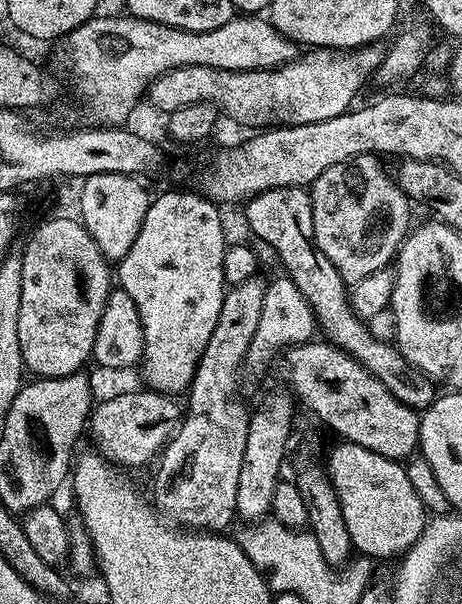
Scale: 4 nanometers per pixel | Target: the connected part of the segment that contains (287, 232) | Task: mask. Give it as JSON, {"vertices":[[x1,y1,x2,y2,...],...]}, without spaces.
{"vertices":[[280,186,279,188,275,188,274,190,267,190,264,194,259,194,256,197,253,197,251,199,248,199,244,203,245,206,245,222,247,225,249,225,249,230,251,233,254,234,255,237,258,238,261,242,266,242,267,245,270,246,271,249,277,250,277,258,279,261,282,262,283,265,285,265,284,273,290,278,291,281,295,284,295,288,299,288,299,292,305,299,307,300,307,304,309,307,313,309,313,314,315,317,317,317,317,324,320,330,320,333,322,334,328,341,332,342,333,345,338,346,341,351,345,354,349,354,350,357,354,358,355,361,357,361,359,364,366,366,370,372,374,374,375,377,383,383,385,387,387,387,388,390,390,390,391,393,393,393,398,400,400,400,403,404,407,404,408,406,413,407,414,410,421,412,424,411,425,407,429,405,430,402,433,401,435,397,435,383,432,378,428,378,426,374,422,374,421,371,413,369,412,366,410,366,408,360,400,352,397,350,396,345,382,342,380,338,375,337,373,334,369,333,368,325,363,321,361,317,359,317,356,312,353,310,353,306,349,302,349,291,350,287,345,283,345,281,342,280,342,278,339,276,339,272,335,268,335,264,331,264,331,260,327,260,327,256,323,256,323,252,318,248,317,242,313,239,315,236,315,224,313,223,313,217,311,216,311,200,309,199,309,192,308,189,304,186]]}

